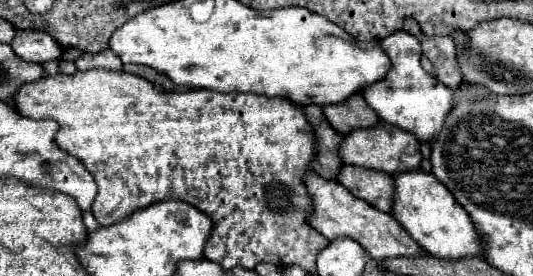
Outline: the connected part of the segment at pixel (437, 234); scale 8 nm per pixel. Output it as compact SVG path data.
M418 170L398 172L394 178L394 204L392 204L392 216L394 220L424 248L428 254L440 256L440 258L464 258L464 256L482 256L482 238L478 238L478 232L474 224L470 222L470 216L454 196L448 192L448 188L434 178L434 174Z

